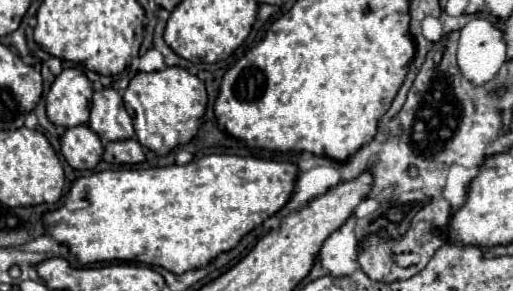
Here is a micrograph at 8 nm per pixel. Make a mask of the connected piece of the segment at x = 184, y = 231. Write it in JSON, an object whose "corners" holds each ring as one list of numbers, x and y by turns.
{"corners":[[204,155,188,165,98,171,76,179,64,199,64,205,56,211,44,213,44,235,68,247,70,253,76,255,78,263,84,265,104,261,136,261,152,267,164,267,180,275,208,265,218,253,230,251,246,233,282,209,292,195,296,177,298,167,294,163,236,155]]}

